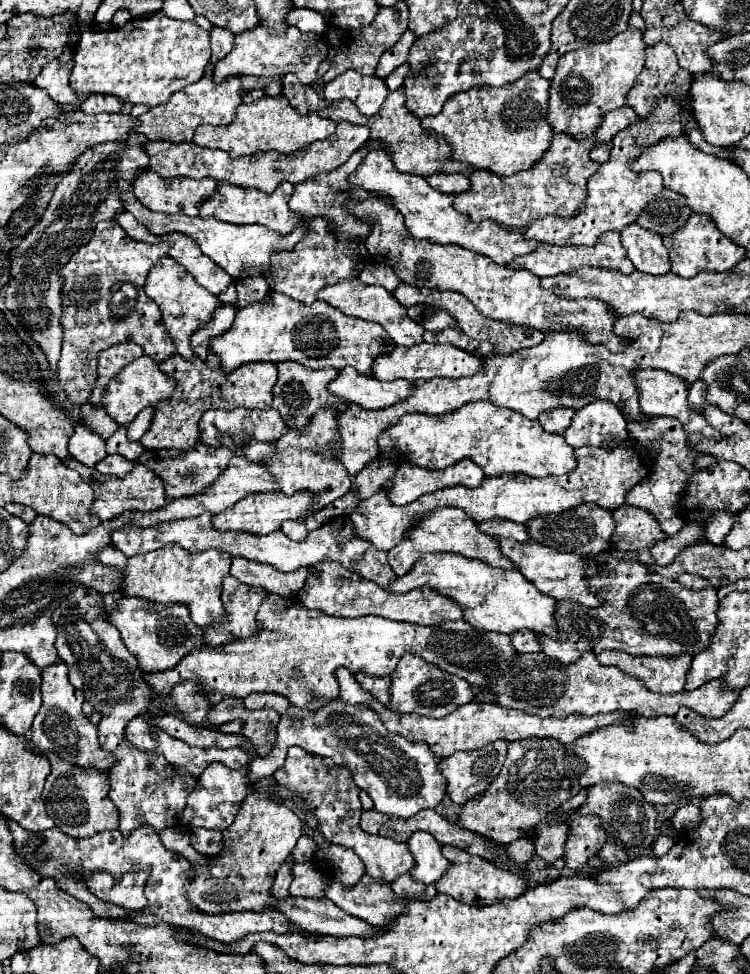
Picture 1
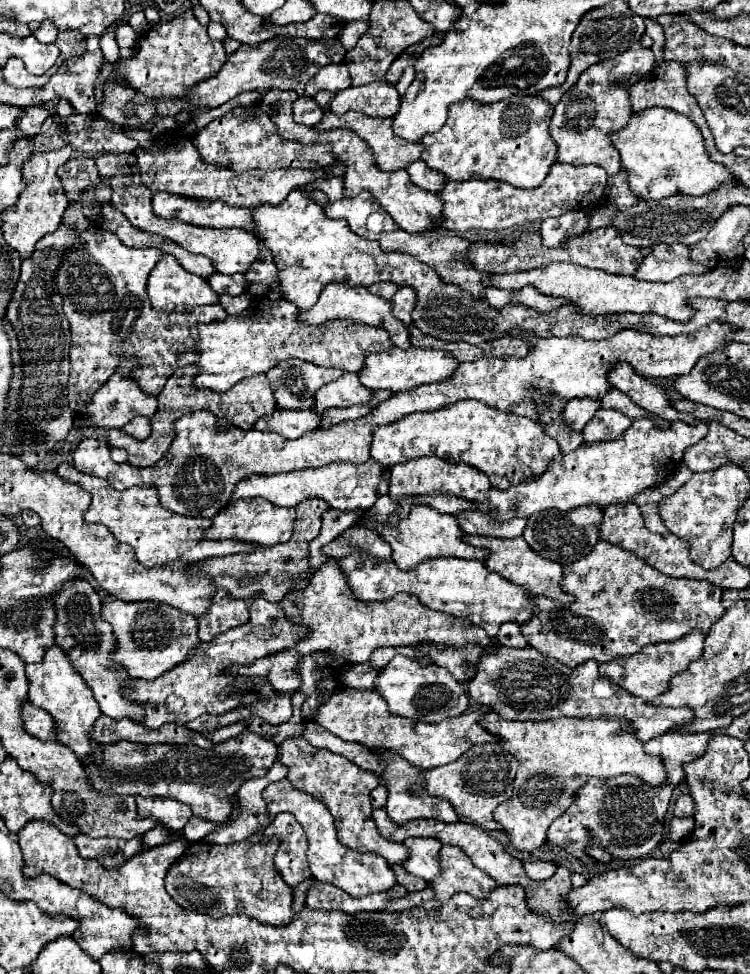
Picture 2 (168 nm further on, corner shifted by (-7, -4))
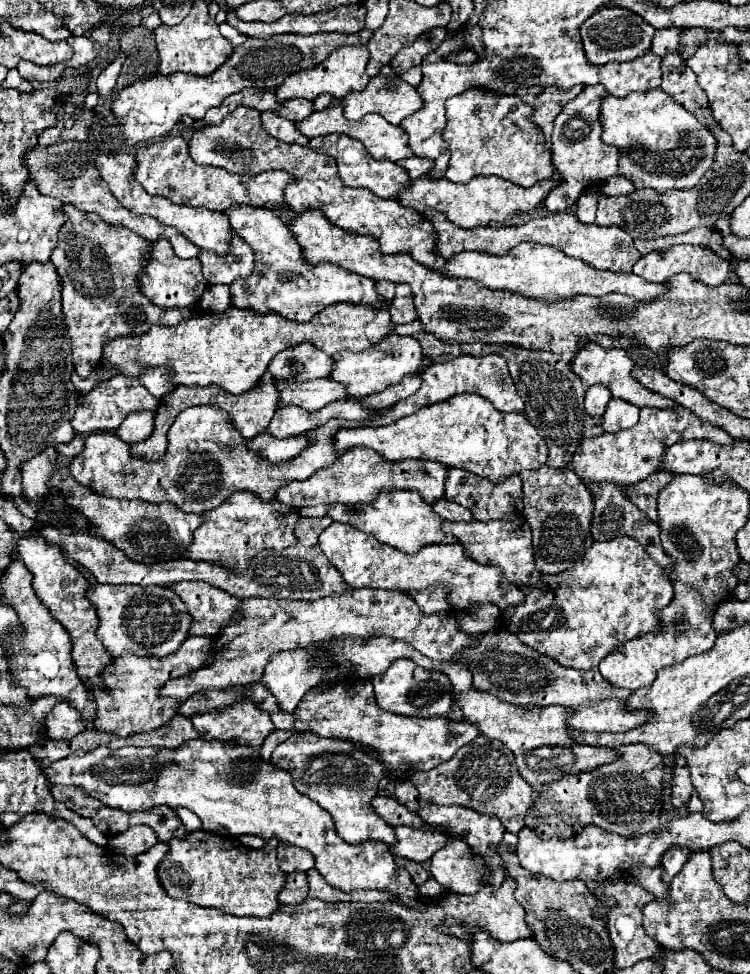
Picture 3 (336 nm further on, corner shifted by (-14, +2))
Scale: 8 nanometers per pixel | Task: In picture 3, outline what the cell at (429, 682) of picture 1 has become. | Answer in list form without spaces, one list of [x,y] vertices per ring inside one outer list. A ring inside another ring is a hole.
[[[397,659],[385,673],[371,679],[375,687],[377,705],[389,713],[407,717],[447,717],[453,705],[453,685],[441,671],[427,671],[411,659]]]

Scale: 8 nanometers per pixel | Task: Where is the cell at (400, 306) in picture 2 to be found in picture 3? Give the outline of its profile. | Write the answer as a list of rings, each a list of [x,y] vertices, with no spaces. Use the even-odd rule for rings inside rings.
[[[407,283],[397,285],[397,295],[393,299],[389,313],[391,313],[393,323],[411,323],[417,319],[413,297],[411,297],[411,287]]]

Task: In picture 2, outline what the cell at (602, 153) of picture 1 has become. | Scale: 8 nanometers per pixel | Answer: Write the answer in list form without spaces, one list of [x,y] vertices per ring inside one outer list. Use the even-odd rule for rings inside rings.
[[[640,43],[632,45],[626,53],[608,59],[604,63],[596,63],[594,67],[586,69],[576,85],[562,97],[556,105],[556,111],[550,119],[550,135],[556,141],[556,163],[570,163],[570,165],[598,165],[606,171],[608,179],[620,171],[620,159],[614,151],[610,141],[610,133],[618,131],[628,123],[632,115],[628,89],[614,87],[612,79],[618,77],[632,77],[632,75],[646,75],[654,65],[654,55],[650,49],[644,49]]]

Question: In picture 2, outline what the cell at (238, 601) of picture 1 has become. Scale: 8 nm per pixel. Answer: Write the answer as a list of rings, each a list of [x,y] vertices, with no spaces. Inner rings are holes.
[[[218,589],[208,611],[198,617],[198,635],[202,641],[212,641],[216,635],[248,621],[248,605],[254,599],[234,599],[224,589]]]

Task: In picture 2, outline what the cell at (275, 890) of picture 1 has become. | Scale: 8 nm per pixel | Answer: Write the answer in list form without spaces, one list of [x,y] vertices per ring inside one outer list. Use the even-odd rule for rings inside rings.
[[[276,815],[276,819],[264,829],[264,835],[280,835],[280,847],[274,855],[274,867],[290,887],[296,887],[298,883],[312,877],[306,863],[308,841],[304,829],[292,815]]]

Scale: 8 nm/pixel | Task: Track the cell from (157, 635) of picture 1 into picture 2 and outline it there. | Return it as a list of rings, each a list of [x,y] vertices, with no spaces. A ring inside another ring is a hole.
[[[106,595],[102,599],[102,617],[112,625],[116,637],[116,649],[112,651],[112,659],[122,665],[132,677],[154,679],[180,665],[186,659],[188,651],[196,649],[200,643],[196,617],[184,611],[176,611],[168,605],[124,603]]]

